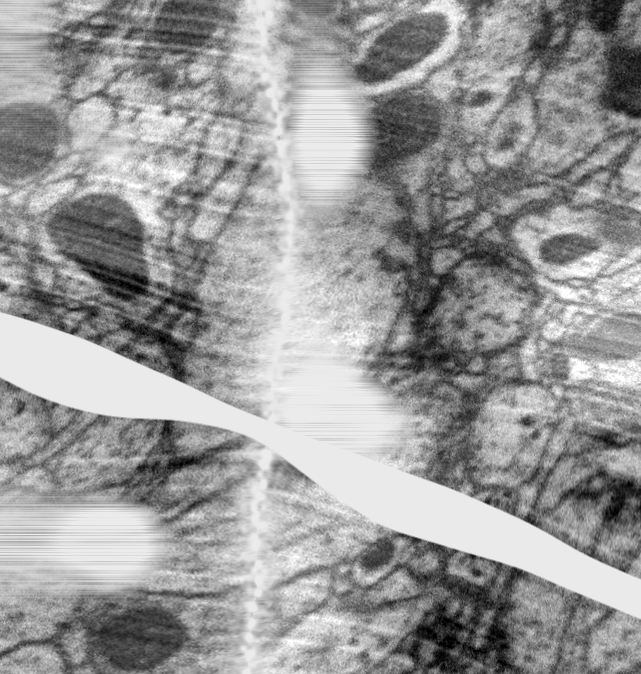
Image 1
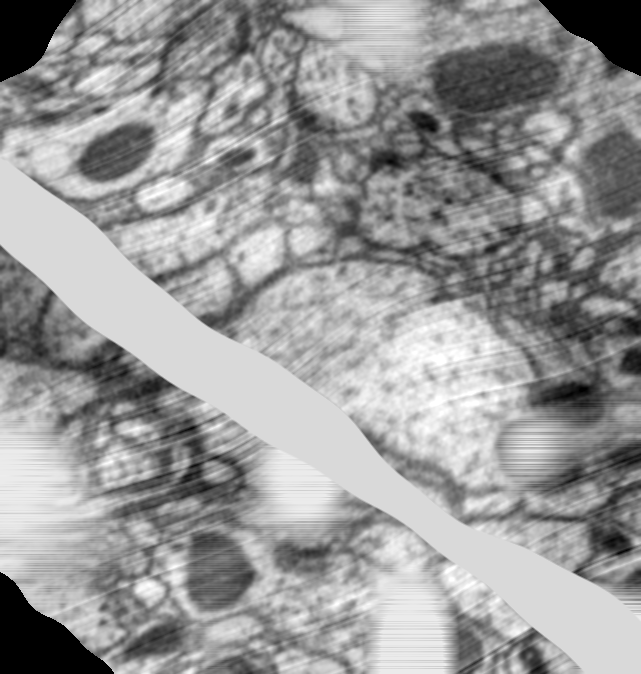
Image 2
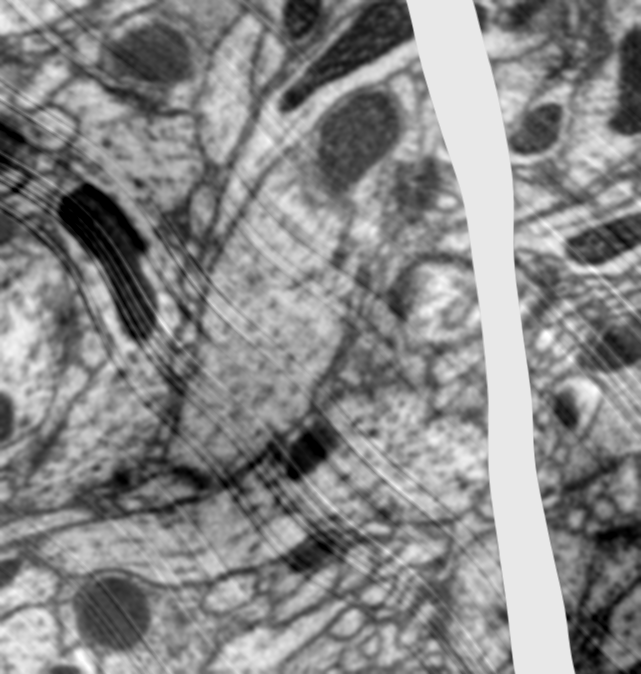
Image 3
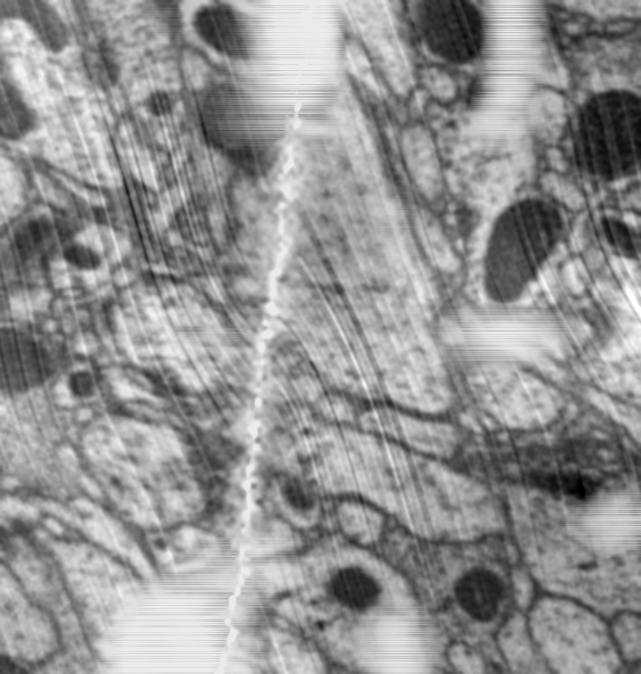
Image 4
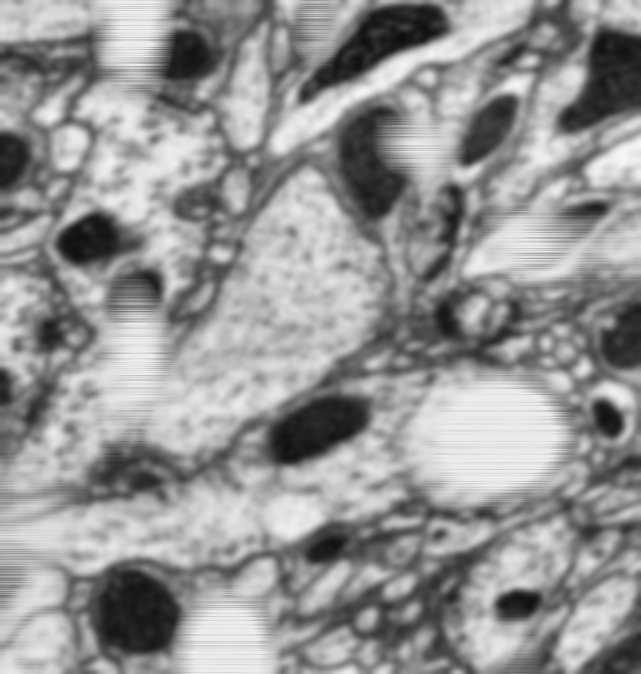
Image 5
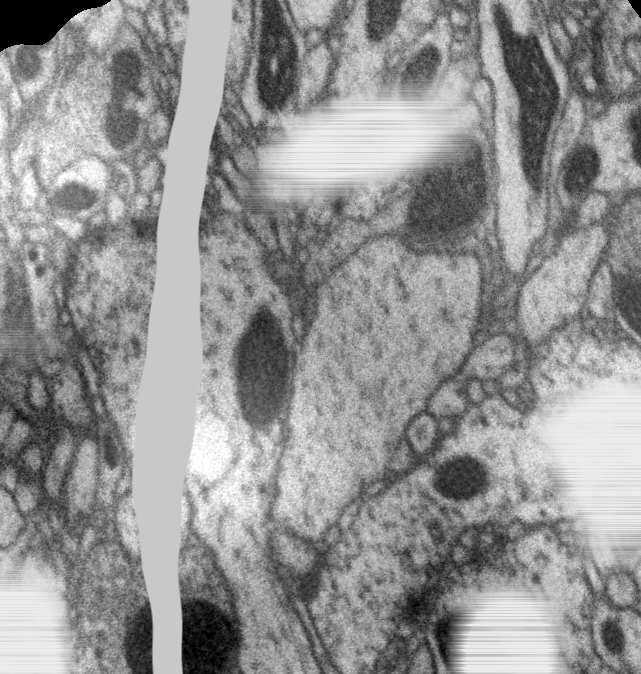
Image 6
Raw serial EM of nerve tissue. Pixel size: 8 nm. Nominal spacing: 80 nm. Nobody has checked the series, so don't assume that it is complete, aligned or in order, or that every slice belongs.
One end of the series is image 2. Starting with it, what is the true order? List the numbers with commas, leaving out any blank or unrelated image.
2, 4, 1, 3, 5, 6

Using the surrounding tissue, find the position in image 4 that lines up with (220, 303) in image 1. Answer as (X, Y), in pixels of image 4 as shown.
(420, 313)

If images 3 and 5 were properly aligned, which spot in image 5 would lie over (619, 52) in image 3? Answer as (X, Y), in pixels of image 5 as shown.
(590, 37)

